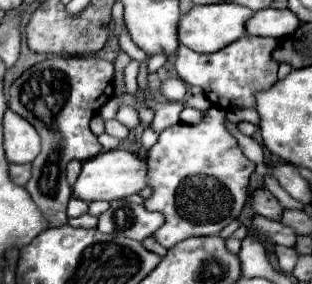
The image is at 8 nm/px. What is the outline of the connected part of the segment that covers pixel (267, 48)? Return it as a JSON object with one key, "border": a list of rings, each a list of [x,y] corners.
{"border":[[[243,36],[237,42],[213,54],[199,54],[181,44],[175,54],[175,70],[183,82],[199,86],[211,104],[219,102],[215,106],[227,112],[237,108],[253,108],[255,92],[267,90],[277,80],[279,62],[273,58],[275,48],[277,48],[275,38],[259,38],[259,36]]]}

